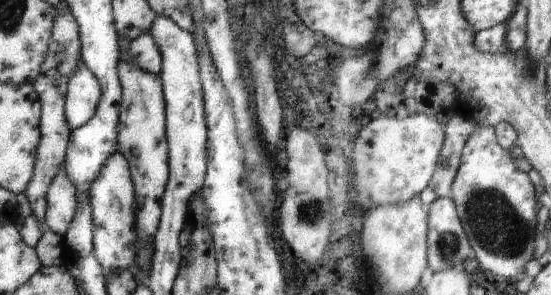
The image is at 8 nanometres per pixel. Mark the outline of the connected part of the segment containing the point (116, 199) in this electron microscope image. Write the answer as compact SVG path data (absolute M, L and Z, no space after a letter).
M116 150L89 188L91 212L94 220L94 249L105 274L112 271L128 269L135 264L135 256L139 238L135 226L138 218L135 216L134 184L130 179L130 166L127 158Z

